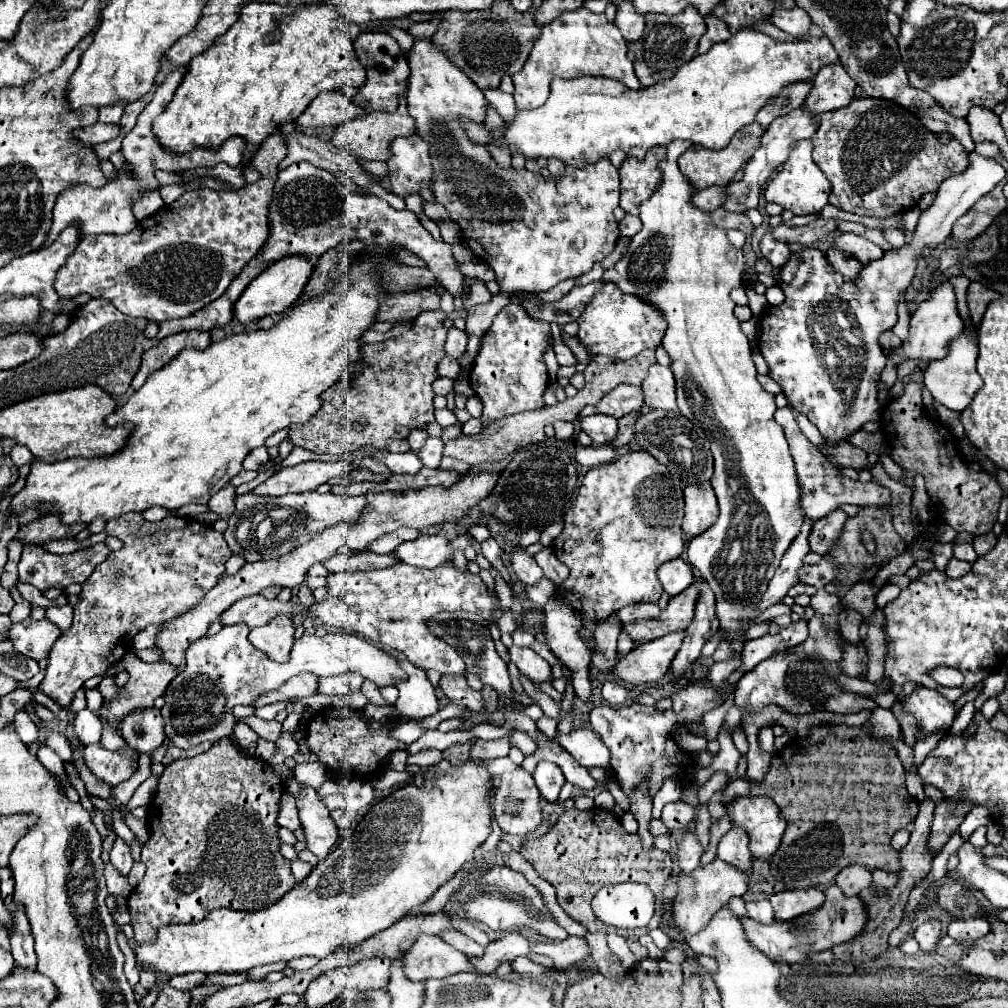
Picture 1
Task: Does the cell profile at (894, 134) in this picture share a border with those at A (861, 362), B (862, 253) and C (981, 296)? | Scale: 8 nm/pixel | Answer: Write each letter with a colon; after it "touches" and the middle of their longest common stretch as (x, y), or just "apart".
A: touches (955, 172)
B: apart
C: apart

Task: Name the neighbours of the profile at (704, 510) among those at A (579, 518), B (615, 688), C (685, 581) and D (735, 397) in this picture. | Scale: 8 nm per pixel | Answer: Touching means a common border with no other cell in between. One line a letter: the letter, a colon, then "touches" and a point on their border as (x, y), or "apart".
A: touches (683, 512)
B: apart
C: apart
D: touches (718, 507)

